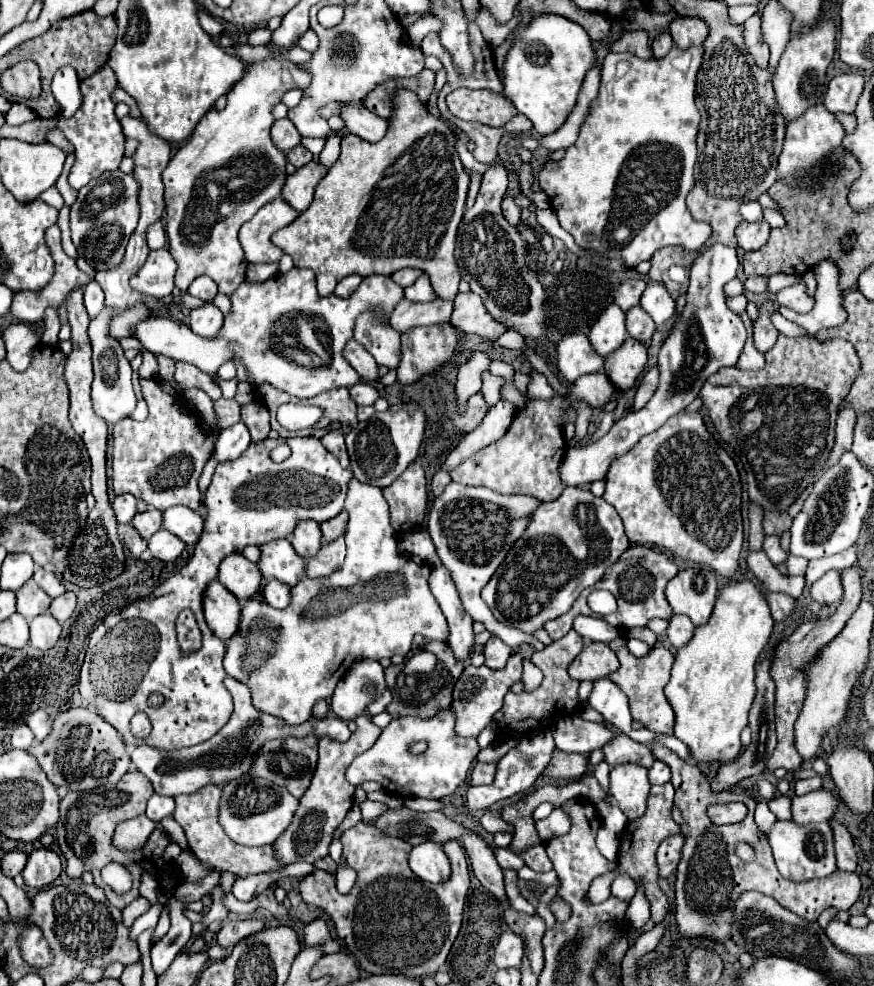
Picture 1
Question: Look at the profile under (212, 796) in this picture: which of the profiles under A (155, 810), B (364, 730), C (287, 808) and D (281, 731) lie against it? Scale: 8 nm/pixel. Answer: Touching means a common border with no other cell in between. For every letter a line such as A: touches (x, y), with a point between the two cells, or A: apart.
A: touches (175, 806)
B: touches (277, 857)
C: touches (227, 834)
D: touches (198, 790)

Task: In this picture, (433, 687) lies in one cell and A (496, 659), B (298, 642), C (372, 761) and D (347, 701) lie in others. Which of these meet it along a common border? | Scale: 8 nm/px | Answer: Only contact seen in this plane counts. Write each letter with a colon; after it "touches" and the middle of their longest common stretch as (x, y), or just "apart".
A: apart
B: touches (436, 641)
C: touches (422, 718)
D: touches (384, 678)

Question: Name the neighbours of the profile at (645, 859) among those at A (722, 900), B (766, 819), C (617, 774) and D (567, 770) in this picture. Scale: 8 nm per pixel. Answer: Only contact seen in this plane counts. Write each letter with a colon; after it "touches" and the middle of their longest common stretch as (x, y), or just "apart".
A: touches (672, 806)
B: apart
C: touches (646, 803)
D: apart

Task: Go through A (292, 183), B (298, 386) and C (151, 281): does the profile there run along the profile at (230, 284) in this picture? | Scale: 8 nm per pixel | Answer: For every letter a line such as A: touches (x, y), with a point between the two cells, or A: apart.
A: touches (283, 185)
B: touches (237, 289)
C: touches (175, 262)

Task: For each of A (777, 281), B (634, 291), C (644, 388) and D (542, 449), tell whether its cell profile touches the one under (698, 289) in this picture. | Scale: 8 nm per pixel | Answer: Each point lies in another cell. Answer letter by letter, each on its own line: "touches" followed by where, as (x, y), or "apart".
A: apart
B: apart
C: touches (654, 392)
D: touches (558, 470)

